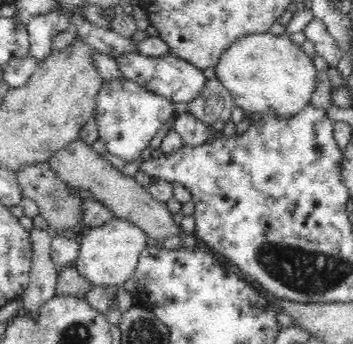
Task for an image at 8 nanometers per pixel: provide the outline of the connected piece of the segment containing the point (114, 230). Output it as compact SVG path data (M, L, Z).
M118 218L102 226L88 228L84 231L75 269L92 285L114 283L122 286L134 276L140 253L147 247L146 237L147 234L133 222Z

